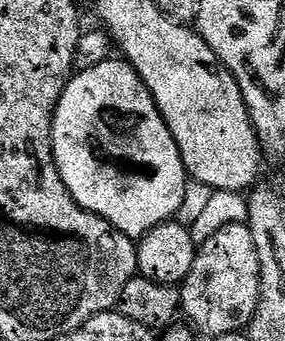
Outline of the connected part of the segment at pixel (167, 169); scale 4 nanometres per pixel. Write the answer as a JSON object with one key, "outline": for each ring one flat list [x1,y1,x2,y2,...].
{"outline":[[111,58,92,69,77,71,69,80,56,107,56,114,52,117,52,153,58,166,58,174,66,186,66,190,70,190,74,202,78,202,78,206,82,206,87,212,93,212,94,215,101,216,106,222,110,222,110,226,116,231,133,238,142,237,160,224,169,223,175,217,172,215,183,206,184,199,188,196,190,177,184,168,184,159,178,150,178,142,174,142,174,134,170,134,150,90,142,82,140,75,133,70,131,64,120,58]]}

